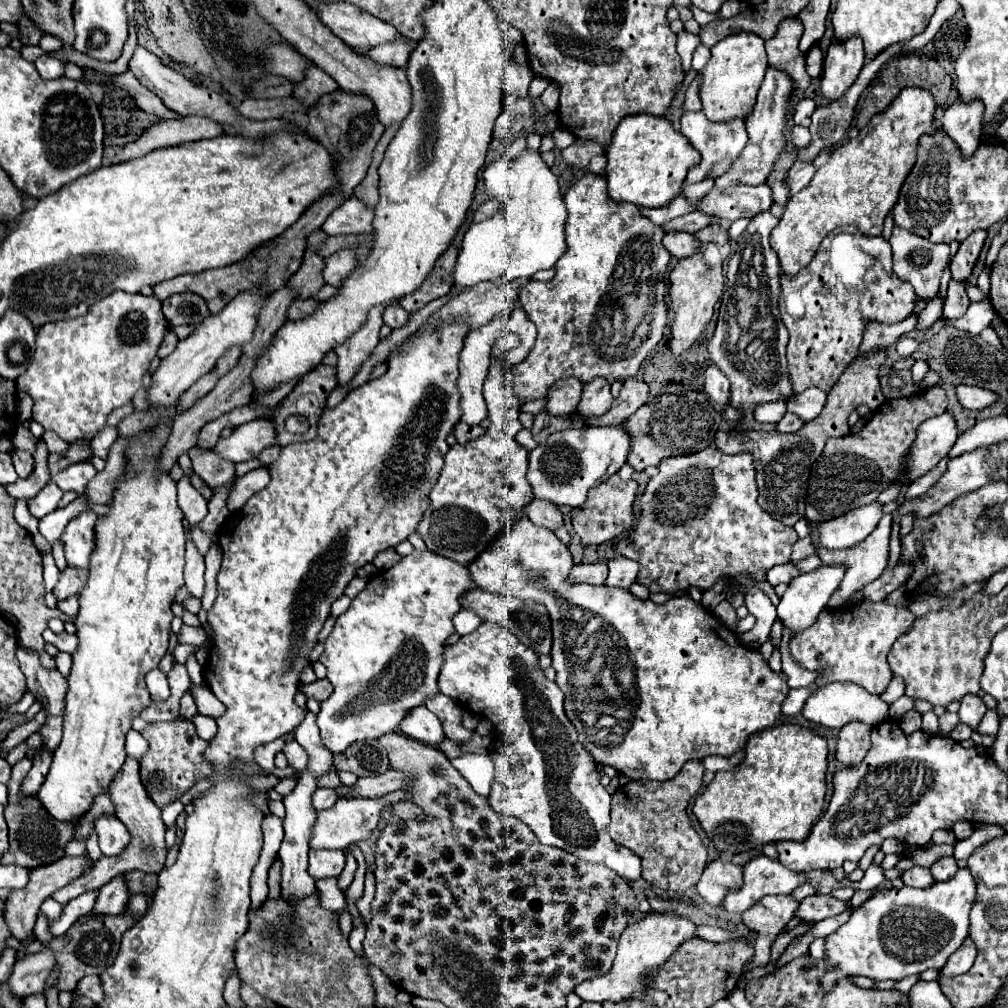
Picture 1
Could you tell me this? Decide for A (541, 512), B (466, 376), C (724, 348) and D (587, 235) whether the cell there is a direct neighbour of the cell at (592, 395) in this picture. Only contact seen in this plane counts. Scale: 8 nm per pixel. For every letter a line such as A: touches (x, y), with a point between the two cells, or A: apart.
A: apart
B: apart
C: apart
D: touches (599, 376)

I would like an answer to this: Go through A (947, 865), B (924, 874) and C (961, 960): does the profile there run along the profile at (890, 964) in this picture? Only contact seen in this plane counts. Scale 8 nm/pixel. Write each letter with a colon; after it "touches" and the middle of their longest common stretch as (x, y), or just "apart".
A: touches (948, 879)
B: touches (920, 887)
C: touches (954, 951)

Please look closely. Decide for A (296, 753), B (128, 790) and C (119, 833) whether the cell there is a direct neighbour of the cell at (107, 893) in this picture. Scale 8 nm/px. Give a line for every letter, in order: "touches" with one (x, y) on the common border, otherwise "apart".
A: apart
B: touches (112, 879)
C: apart

